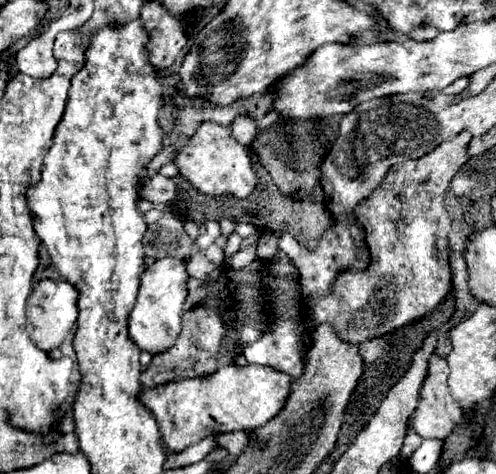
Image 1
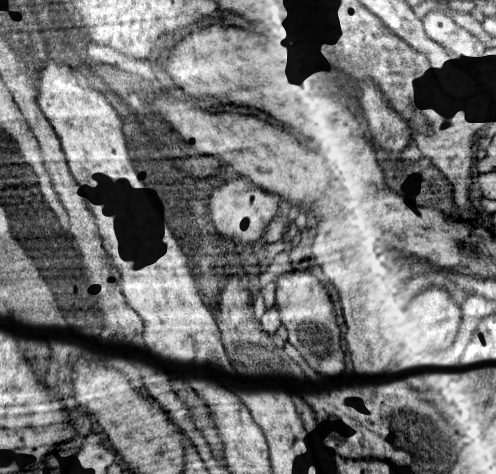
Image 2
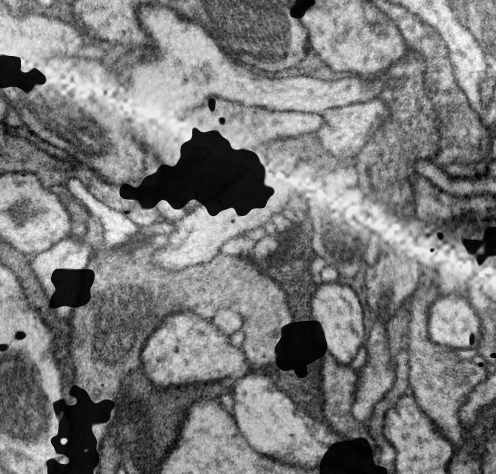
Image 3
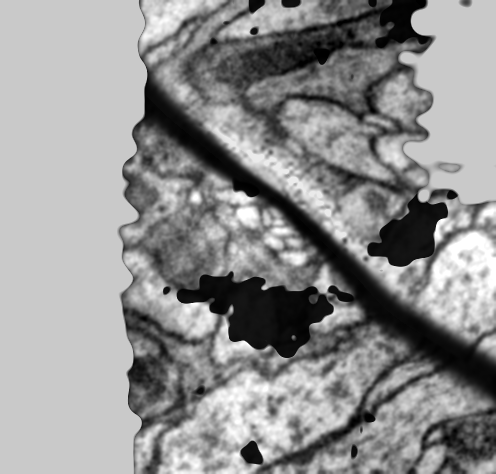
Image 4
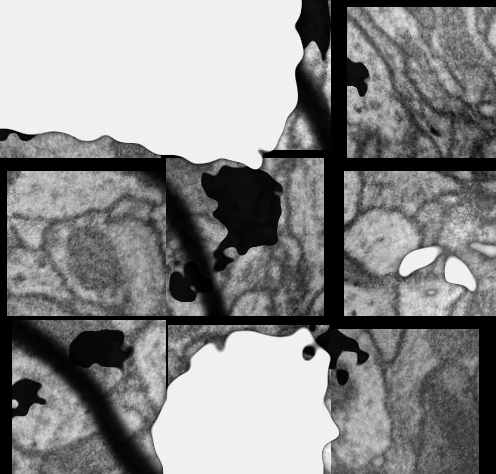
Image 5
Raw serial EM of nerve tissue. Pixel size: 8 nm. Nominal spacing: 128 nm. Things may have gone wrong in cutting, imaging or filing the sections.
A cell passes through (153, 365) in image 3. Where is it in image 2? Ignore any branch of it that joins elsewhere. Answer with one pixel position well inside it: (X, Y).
(388, 420)

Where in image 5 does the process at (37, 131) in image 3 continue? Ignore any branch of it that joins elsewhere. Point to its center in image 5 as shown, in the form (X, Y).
(110, 263)

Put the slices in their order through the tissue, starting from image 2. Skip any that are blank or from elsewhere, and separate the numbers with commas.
2, 1, 4, 5, 3

